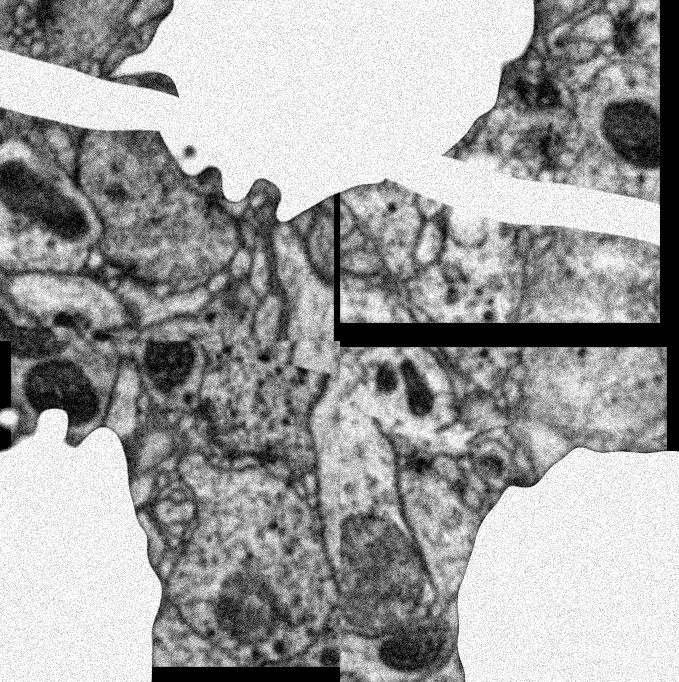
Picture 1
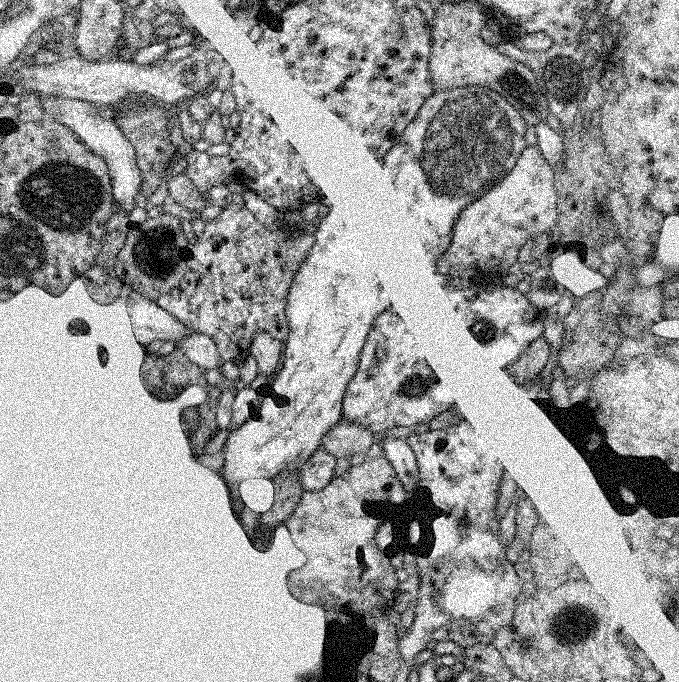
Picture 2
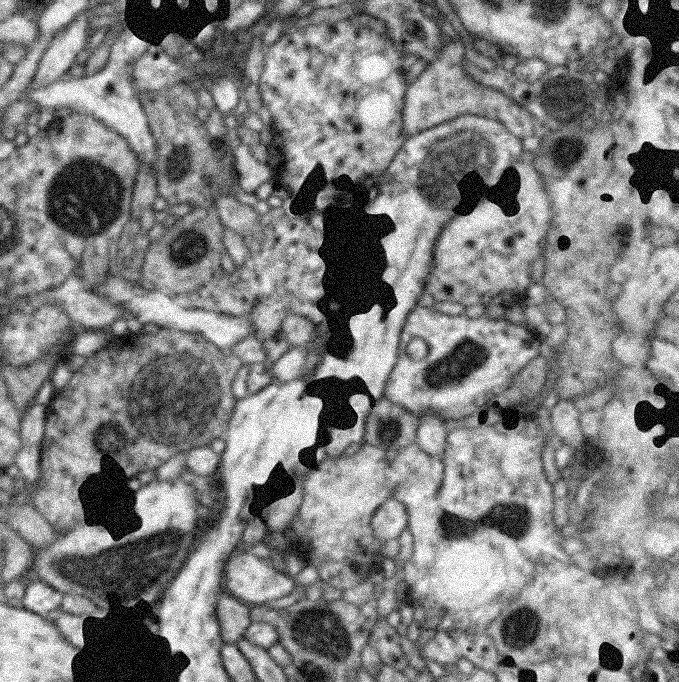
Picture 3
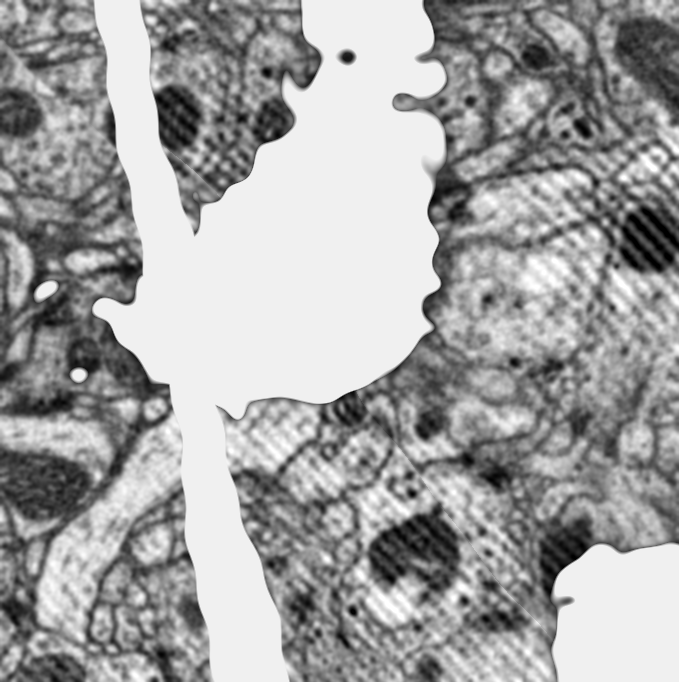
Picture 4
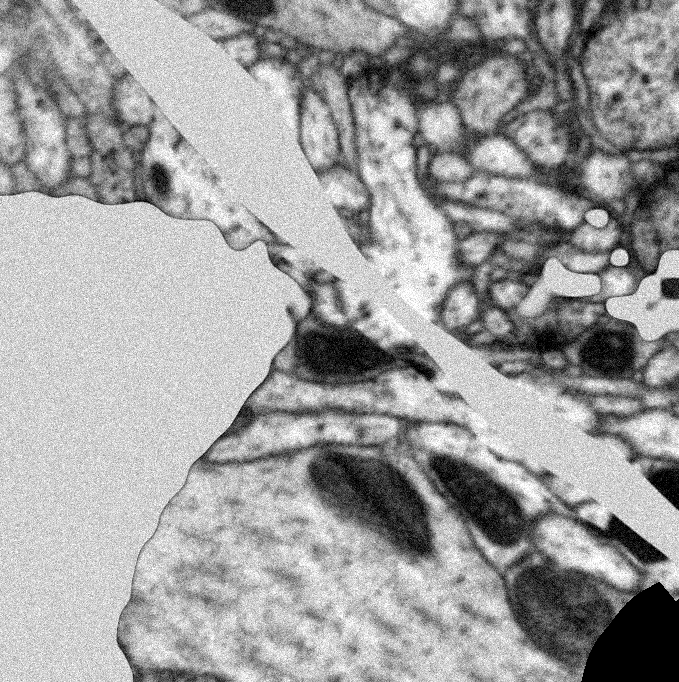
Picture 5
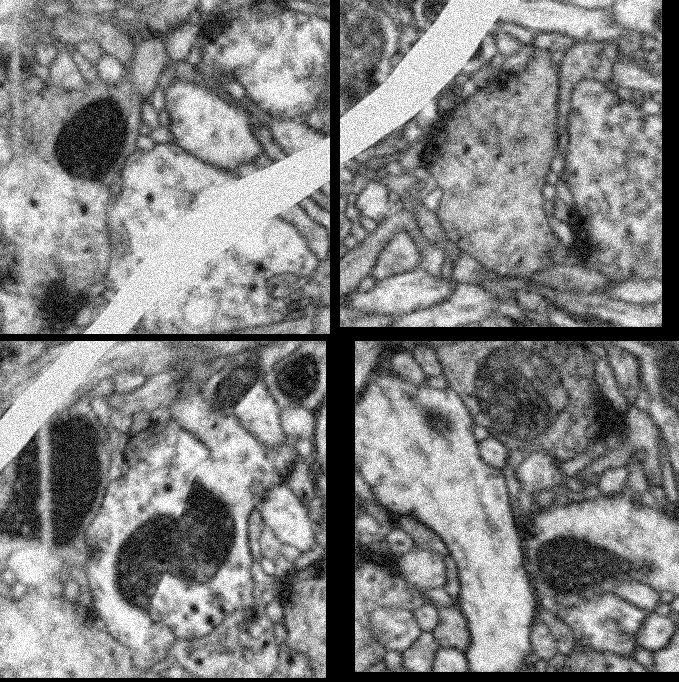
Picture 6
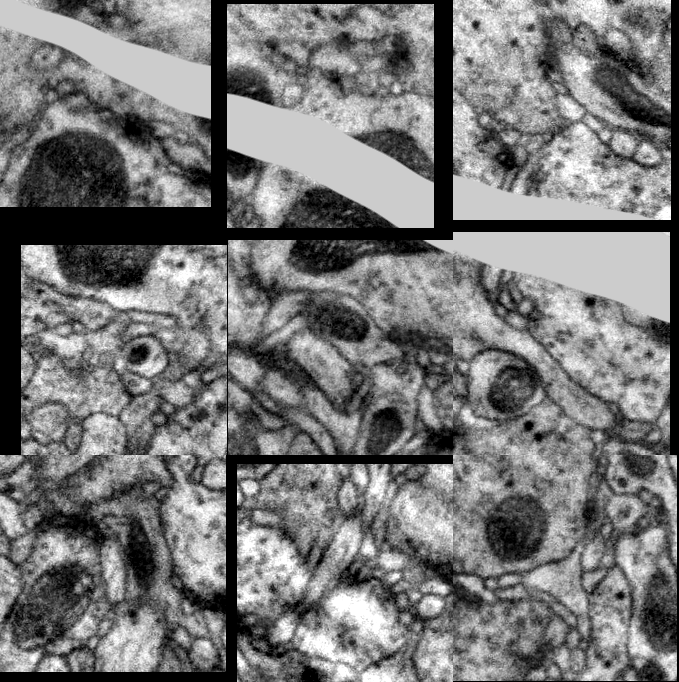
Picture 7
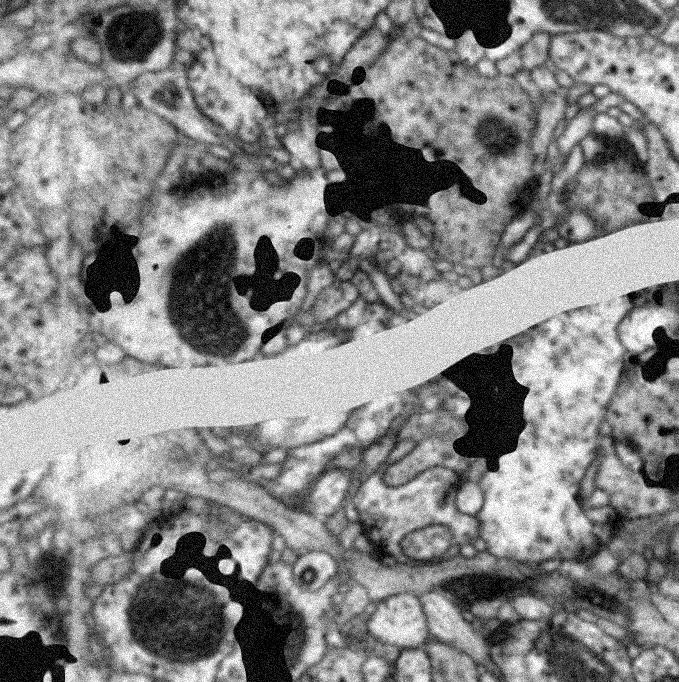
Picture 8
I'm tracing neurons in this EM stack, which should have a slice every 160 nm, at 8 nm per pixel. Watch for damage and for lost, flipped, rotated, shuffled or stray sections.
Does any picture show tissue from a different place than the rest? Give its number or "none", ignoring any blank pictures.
5

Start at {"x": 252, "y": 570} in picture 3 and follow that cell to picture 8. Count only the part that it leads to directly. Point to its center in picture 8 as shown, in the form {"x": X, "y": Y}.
{"x": 398, "y": 620}

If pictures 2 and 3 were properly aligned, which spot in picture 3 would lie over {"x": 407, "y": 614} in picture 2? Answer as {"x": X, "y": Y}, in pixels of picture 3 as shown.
{"x": 405, "y": 596}

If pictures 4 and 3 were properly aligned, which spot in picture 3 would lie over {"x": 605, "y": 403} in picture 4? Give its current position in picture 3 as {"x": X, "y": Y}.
{"x": 599, "y": 311}

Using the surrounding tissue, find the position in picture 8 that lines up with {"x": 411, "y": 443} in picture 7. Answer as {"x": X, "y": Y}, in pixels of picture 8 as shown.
{"x": 400, "y": 235}

